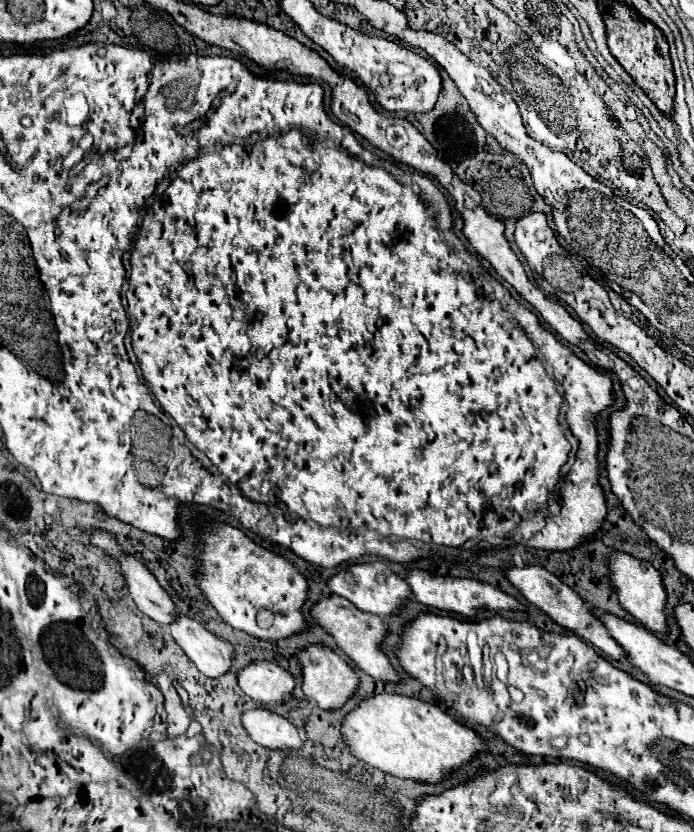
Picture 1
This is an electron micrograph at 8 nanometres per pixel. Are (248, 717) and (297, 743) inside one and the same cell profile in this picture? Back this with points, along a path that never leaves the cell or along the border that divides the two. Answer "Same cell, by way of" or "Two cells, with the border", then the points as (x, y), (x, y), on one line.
Same cell, by way of (273, 732)

